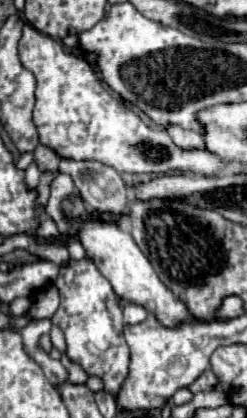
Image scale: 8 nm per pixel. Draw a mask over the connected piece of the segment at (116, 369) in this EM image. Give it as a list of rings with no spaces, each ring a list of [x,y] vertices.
[[[70,260],[68,268],[60,268],[54,286],[60,292],[60,308],[52,316],[52,324],[60,326],[66,336],[66,354],[70,362],[82,366],[88,376],[98,376],[104,384],[104,392],[118,398],[118,392],[128,376],[130,358],[124,340],[122,308],[106,302],[114,294],[110,282],[100,274],[92,260]]]

